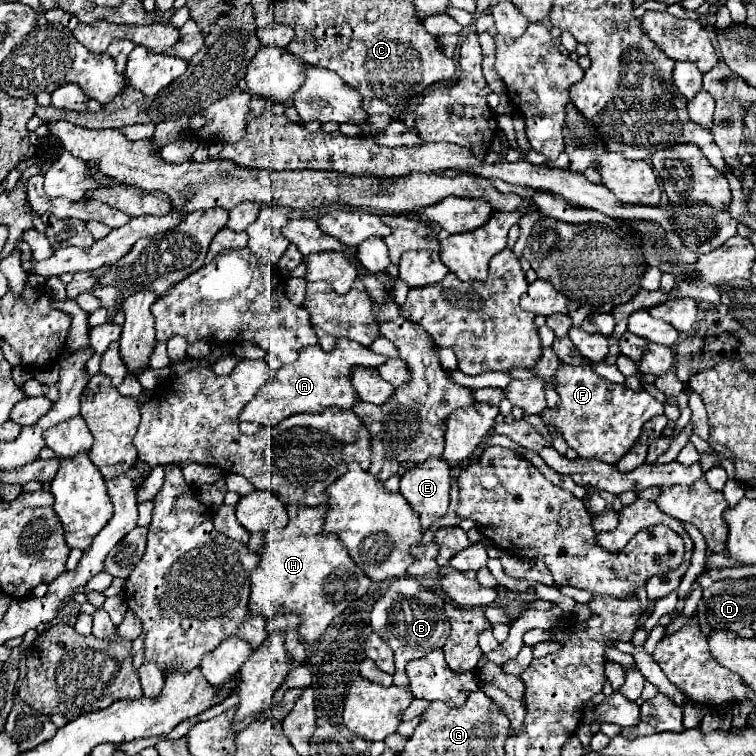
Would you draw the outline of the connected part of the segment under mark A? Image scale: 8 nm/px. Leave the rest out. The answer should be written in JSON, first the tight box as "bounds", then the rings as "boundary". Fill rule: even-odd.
{"bounds":[239,340,385,426],"boundary":[[[339,340],[333,352],[323,352],[321,346],[303,348],[303,352],[293,364],[279,368],[275,372],[275,378],[255,394],[255,398],[241,410],[239,420],[257,422],[261,426],[277,426],[287,416],[299,412],[323,412],[329,406],[339,406],[343,410],[351,408],[359,400],[351,384],[351,370],[355,366],[377,368],[385,360],[385,356],[375,354],[369,348],[359,346],[351,340]]]}

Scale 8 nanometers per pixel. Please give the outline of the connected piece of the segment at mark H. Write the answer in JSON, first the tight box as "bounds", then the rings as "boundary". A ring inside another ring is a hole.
{"bounds":[251,504,371,642],"boundary":[[[287,504],[289,524],[277,532],[267,532],[259,551],[259,568],[251,572],[251,612],[271,618],[283,612],[297,612],[303,618],[299,634],[305,642],[315,642],[325,628],[351,602],[361,598],[371,580],[357,570],[347,548],[333,534],[323,532],[323,506]]]}

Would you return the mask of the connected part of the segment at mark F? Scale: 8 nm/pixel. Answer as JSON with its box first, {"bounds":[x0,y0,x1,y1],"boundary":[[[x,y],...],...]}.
{"bounds":[541,362,661,464],"boundary":[[[583,362],[579,366],[561,364],[555,378],[559,406],[545,408],[541,412],[541,418],[545,426],[559,430],[567,446],[573,448],[581,458],[599,458],[603,462],[617,464],[641,436],[643,424],[661,414],[661,402],[649,392],[635,392],[625,384],[613,384],[607,378],[599,376],[589,362]]]}

